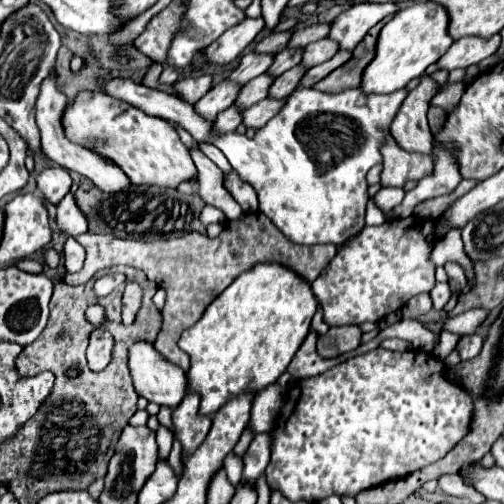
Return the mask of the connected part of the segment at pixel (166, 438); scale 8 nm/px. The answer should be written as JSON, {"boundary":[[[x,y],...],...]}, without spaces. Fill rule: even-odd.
{"boundary":[[[160,426],[158,434],[156,434],[156,440],[158,440],[158,462],[166,462],[168,454],[170,454],[170,448],[172,448],[172,442],[174,442],[174,436],[172,436],[170,430]]]}

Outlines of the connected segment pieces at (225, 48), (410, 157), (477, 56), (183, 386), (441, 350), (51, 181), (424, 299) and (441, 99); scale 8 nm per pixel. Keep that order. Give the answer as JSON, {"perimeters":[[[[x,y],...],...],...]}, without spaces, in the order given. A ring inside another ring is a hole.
{"perimeters":[[[[248,18],[236,26],[232,26],[228,32],[224,32],[216,42],[212,42],[206,50],[208,60],[212,64],[228,64],[234,58],[242,54],[242,50],[252,44],[252,40],[258,36],[258,32],[264,28],[264,18]]],[[[390,134],[382,146],[382,156],[382,186],[404,186],[408,180],[420,180],[432,174],[432,154],[412,154],[400,150]]],[[[494,34],[492,38],[464,36],[448,48],[448,52],[438,60],[438,66],[444,70],[468,68],[492,56],[498,50],[498,46],[500,46],[500,34]]],[[[136,342],[130,348],[128,366],[136,392],[158,406],[174,410],[188,390],[186,374],[164,360],[164,356],[148,342]]],[[[444,330],[442,334],[440,334],[440,344],[436,346],[436,350],[434,350],[434,356],[438,358],[438,360],[442,360],[444,362],[444,358],[456,348],[456,342],[458,342],[458,334],[454,334],[454,332],[448,332],[448,330]]],[[[48,168],[44,172],[40,172],[40,176],[36,178],[36,188],[42,190],[42,196],[50,202],[50,204],[58,204],[72,186],[72,178],[64,168]]],[[[420,294],[412,298],[404,308],[402,308],[402,318],[420,318],[426,312],[432,310],[432,300],[430,294]]],[[[446,84],[446,86],[442,86],[442,90],[434,96],[432,106],[440,106],[446,112],[450,112],[460,102],[460,96],[462,96],[464,88],[466,88],[464,84]]]]}

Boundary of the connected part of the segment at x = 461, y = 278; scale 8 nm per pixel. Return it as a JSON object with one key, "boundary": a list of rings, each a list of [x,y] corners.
{"boundary":[[[452,262],[445,264],[445,270],[448,274],[451,295],[453,296],[458,290],[462,290],[466,285],[466,275],[460,265]]]}

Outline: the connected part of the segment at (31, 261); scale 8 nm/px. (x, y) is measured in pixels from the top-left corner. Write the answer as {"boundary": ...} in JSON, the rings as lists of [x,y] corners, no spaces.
{"boundary":[[[26,258],[26,260],[20,260],[20,262],[16,262],[16,266],[20,268],[20,270],[24,270],[24,272],[42,272],[42,268],[44,268],[44,264],[38,260],[38,258]]]}

